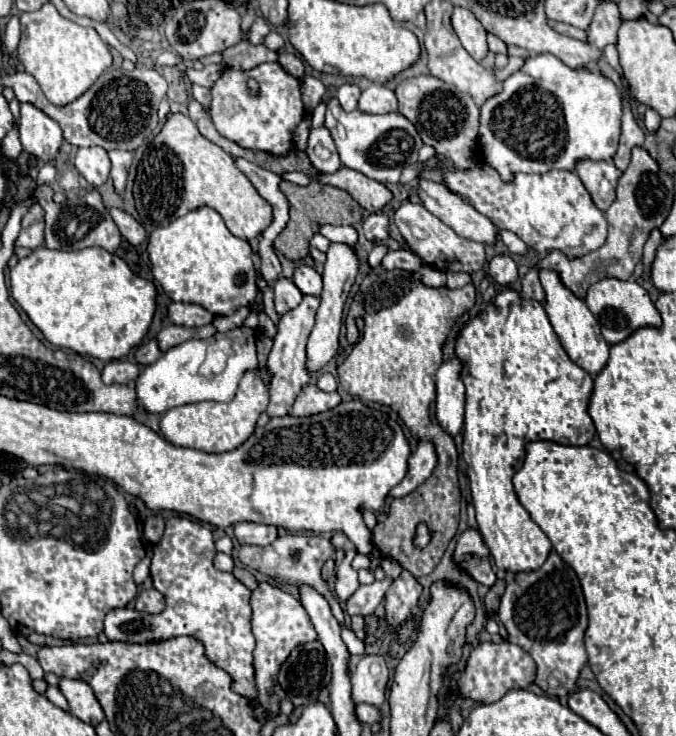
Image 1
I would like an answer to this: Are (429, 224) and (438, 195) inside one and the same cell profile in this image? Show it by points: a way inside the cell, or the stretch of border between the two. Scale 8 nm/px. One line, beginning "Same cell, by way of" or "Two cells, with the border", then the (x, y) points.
Two cells, with the border (422, 203), (435, 217), (441, 219), (445, 225), (453, 229), (457, 235), (477, 243), (482, 243), (485, 246)

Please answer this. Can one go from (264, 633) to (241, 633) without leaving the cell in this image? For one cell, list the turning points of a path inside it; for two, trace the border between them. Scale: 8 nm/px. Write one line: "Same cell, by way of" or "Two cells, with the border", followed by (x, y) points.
Two cells, with the border (252, 590), (250, 604), (252, 607), (252, 632), (256, 639), (256, 647), (253, 655), (254, 668), (256, 669), (255, 683), (257, 684), (257, 688)

